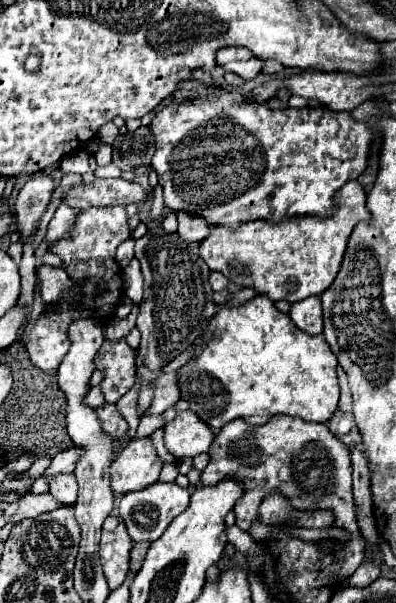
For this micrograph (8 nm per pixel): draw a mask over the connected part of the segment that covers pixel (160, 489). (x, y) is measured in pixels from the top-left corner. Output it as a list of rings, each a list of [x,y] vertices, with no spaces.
[[[155,482],[141,492],[125,494],[119,504],[119,516],[125,522],[127,534],[131,536],[133,542],[145,542],[145,540],[151,542],[157,540],[165,532],[165,528],[175,520],[175,516],[179,516],[189,506],[189,500],[191,500],[189,490],[179,488],[177,484]]]

